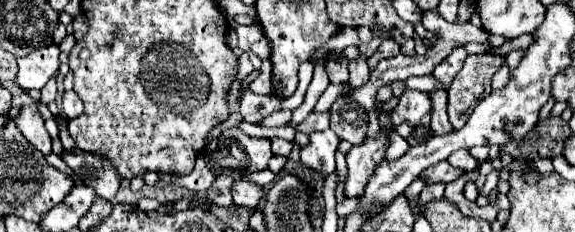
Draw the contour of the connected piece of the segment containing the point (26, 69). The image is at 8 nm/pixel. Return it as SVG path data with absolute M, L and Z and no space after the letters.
M51 44L47 48L39 48L31 52L25 58L19 58L19 74L17 74L17 84L23 90L37 88L41 90L51 76L57 74L59 70L59 46Z

